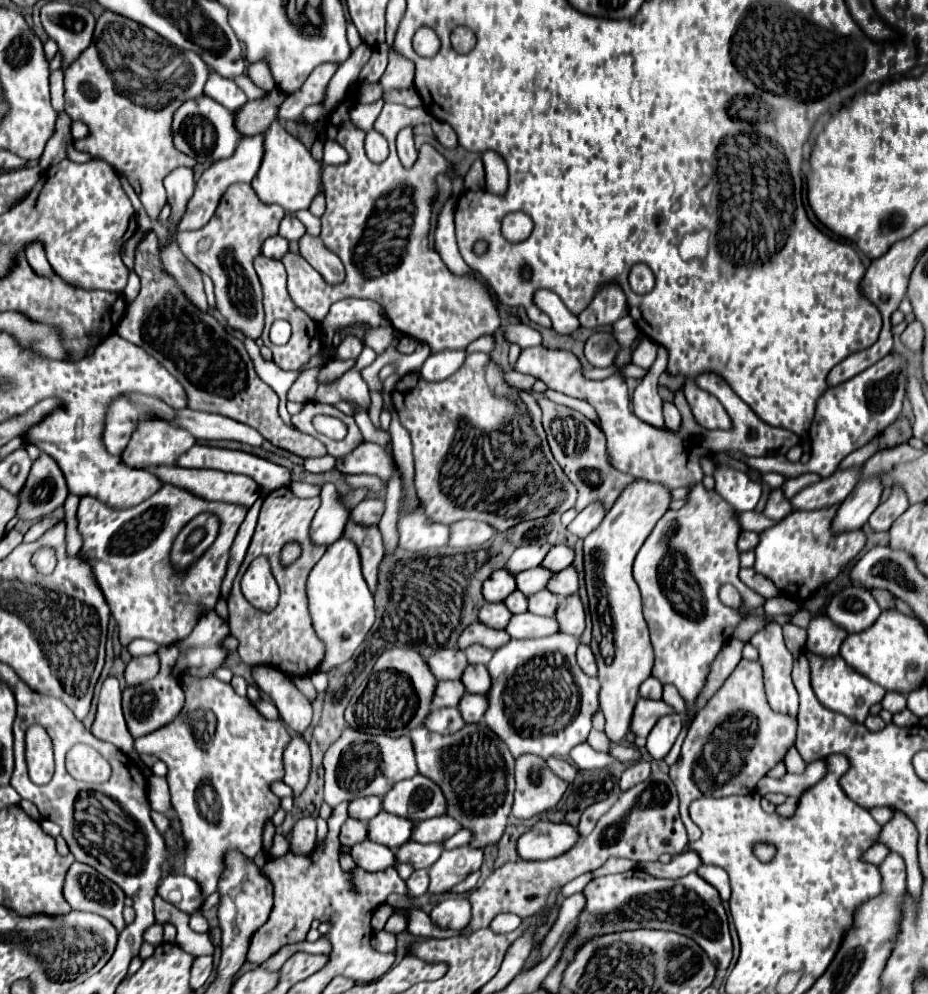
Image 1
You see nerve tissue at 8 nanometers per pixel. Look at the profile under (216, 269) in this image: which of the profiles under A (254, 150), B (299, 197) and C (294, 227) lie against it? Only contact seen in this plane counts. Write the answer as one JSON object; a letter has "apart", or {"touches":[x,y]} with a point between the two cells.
{"A":{"touches":[217,206]},"B":{"touches":[264,202]},"C":{"touches":[279,222]}}

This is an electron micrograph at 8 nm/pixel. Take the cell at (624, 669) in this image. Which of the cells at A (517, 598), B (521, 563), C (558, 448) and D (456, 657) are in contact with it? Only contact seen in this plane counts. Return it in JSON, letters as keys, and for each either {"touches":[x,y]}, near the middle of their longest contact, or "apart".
{"A":"apart","B":"apart","C":{"touches":[619,496]},"D":"apart"}

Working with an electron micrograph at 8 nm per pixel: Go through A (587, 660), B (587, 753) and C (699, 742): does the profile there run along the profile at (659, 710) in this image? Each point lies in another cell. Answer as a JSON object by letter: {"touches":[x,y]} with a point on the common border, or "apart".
{"A":"apart","B":"apart","C":"apart"}

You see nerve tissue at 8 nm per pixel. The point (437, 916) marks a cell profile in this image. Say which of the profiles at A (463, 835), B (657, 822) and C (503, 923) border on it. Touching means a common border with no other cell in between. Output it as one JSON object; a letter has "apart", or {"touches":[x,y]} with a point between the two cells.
{"A":"apart","B":{"touches":[471,912]},"C":"apart"}

